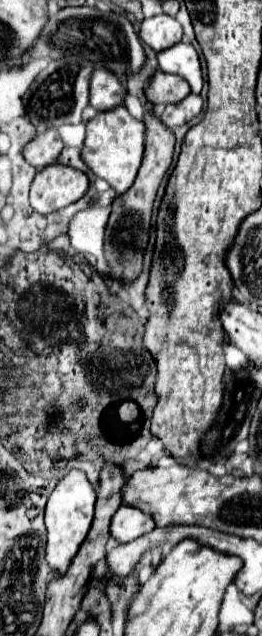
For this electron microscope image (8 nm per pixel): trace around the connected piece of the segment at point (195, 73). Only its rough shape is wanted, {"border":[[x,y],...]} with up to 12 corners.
{"border":[[190,43],[160,51],[164,73],[186,79],[192,93],[203,87],[198,53]]}

